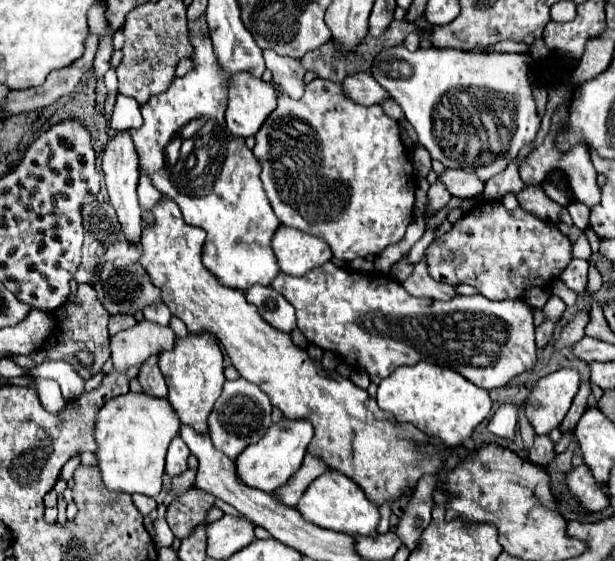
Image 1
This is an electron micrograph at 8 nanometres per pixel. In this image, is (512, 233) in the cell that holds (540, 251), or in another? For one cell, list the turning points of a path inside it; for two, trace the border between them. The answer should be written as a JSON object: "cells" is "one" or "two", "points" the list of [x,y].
{"cells":"one","points":[[537,244],[523,241]]}

